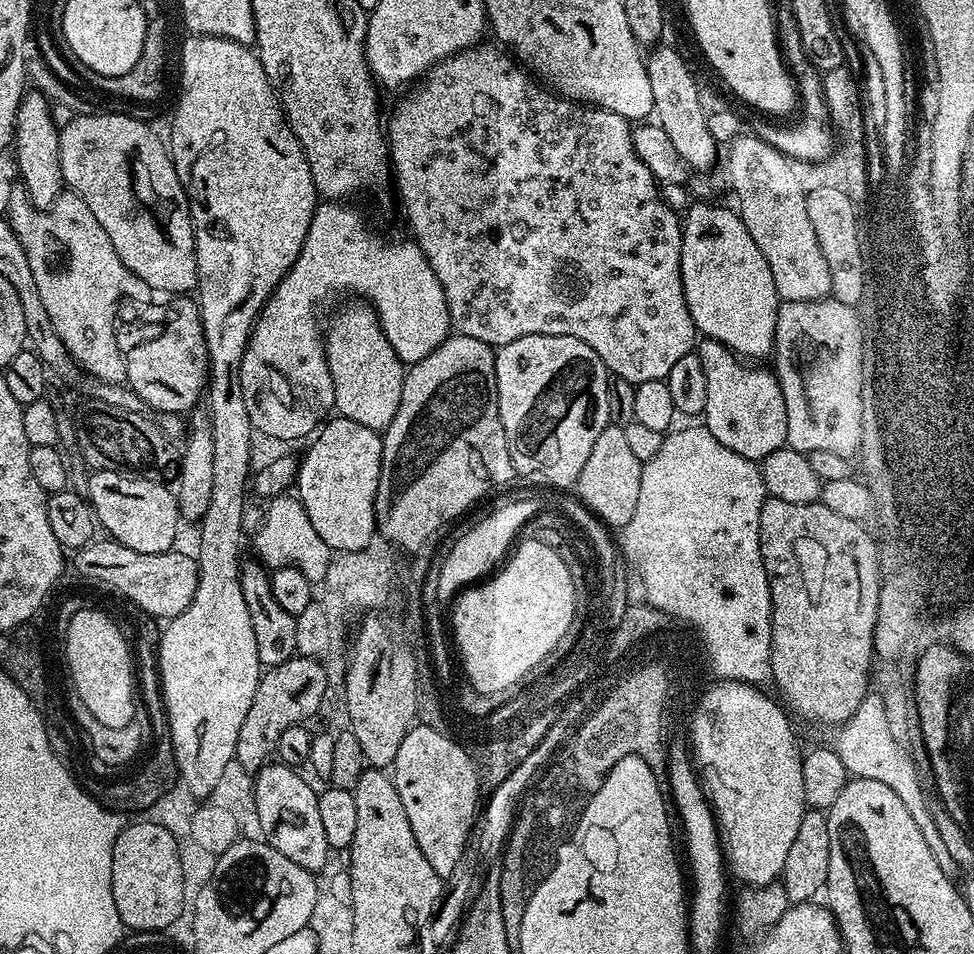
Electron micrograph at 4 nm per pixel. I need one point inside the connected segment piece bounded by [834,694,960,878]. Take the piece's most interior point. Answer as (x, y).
(865, 744)

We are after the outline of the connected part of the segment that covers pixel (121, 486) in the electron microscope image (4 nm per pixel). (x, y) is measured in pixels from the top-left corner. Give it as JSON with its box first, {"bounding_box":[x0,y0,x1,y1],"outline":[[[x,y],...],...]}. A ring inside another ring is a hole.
{"bounding_box":[86,470,182,554],"outline":[[[99,470],[91,473],[88,480],[88,492],[86,499],[92,505],[95,519],[105,528],[111,539],[118,541],[122,546],[130,546],[130,550],[138,550],[138,554],[162,554],[173,551],[176,540],[176,527],[182,524],[179,506],[176,503],[176,493],[167,483],[159,480],[145,480],[135,474],[123,472],[101,472]]]}

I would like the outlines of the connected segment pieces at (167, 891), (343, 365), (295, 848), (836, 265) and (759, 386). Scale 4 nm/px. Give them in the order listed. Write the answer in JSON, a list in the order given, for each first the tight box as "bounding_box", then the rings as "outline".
[{"bounding_box":[112,818,183,933],"outline":[[[140,818],[137,824],[132,822],[125,823],[124,828],[118,834],[114,842],[114,854],[112,855],[112,889],[114,890],[114,906],[118,906],[118,914],[123,922],[125,929],[136,932],[160,932],[163,933],[183,910],[183,886],[182,886],[182,862],[179,860],[180,840],[178,836],[172,833],[165,826],[156,825],[149,818]]]},{"bounding_box":[323,303,406,434],"outline":[[[356,303],[360,304],[342,309],[329,324],[327,321],[323,333],[326,362],[334,382],[334,408],[339,415],[382,434],[398,414],[406,365],[394,354],[375,311],[367,303]]]},{"bounding_box":[255,762,330,874],"outline":[[[268,762],[255,773],[258,819],[266,843],[278,850],[278,854],[290,858],[290,862],[302,866],[302,870],[320,874],[328,864],[330,849],[318,810],[318,792],[298,773],[300,772],[295,767],[288,767],[281,762]]]},{"bounding_box":[806,186,865,305],"outline":[[[827,186],[811,190],[806,198],[806,210],[810,214],[810,223],[814,225],[814,234],[818,234],[818,246],[822,246],[826,266],[830,266],[831,299],[850,305],[859,296],[859,281],[865,276],[859,250],[858,209],[852,204],[855,204],[853,197]]]},{"bounding_box":[698,338,788,462],"outline":[[[707,338],[701,339],[698,344],[698,355],[702,362],[702,370],[706,373],[706,406],[702,413],[703,427],[710,430],[710,434],[714,434],[714,438],[718,438],[718,442],[722,442],[722,446],[730,446],[730,450],[734,450],[734,454],[742,454],[742,458],[747,460],[755,460],[763,462],[763,460],[770,454],[774,454],[774,450],[785,447],[788,443],[786,438],[786,402],[782,398],[782,386],[778,382],[775,371],[769,370],[768,372],[764,366],[757,366],[752,362],[745,362],[736,353],[732,352],[722,342],[717,340],[709,340]]]}]

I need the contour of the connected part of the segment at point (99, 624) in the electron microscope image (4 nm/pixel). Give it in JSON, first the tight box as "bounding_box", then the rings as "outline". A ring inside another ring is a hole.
{"bounding_box":[64,606,138,727],"outline":[[[86,606],[71,618],[64,644],[74,690],[90,714],[105,726],[122,727],[135,721],[138,696],[134,691],[134,656],[130,651],[130,640],[128,644],[119,626],[106,613]]]}

